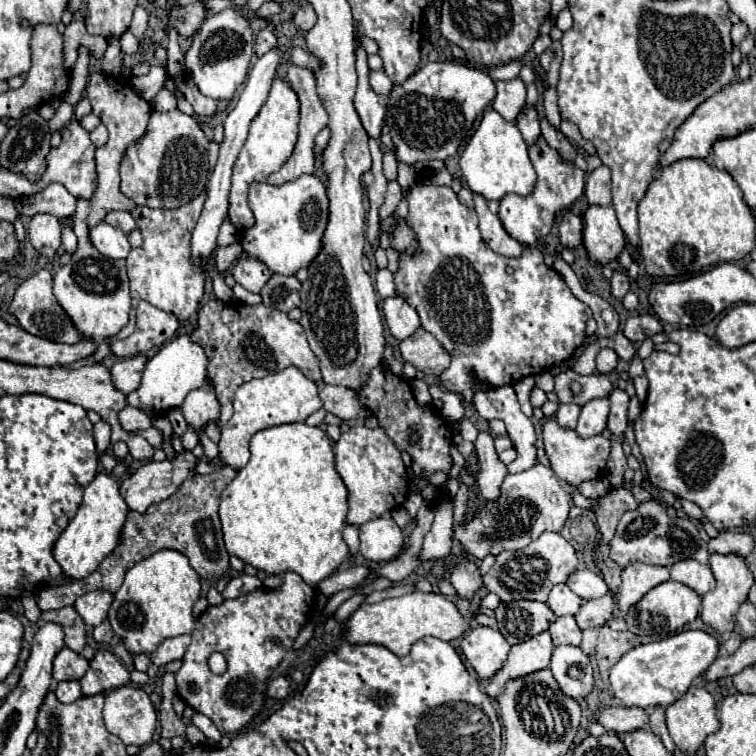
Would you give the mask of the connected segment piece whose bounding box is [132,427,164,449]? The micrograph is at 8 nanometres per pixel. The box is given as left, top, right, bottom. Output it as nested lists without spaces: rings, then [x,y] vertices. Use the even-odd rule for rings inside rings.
[[[150,427],[150,429],[146,429],[146,431],[132,431],[134,435],[140,435],[140,437],[144,437],[152,447],[162,447],[162,443],[164,443],[164,435],[162,435],[162,431],[160,429],[156,429],[156,427]]]

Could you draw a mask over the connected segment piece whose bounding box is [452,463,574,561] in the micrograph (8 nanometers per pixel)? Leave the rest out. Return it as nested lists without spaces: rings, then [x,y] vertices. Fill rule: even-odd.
[[[536,463],[528,471],[506,475],[500,487],[500,497],[494,501],[494,509],[490,509],[488,501],[466,523],[454,523],[452,537],[464,555],[480,561],[488,555],[496,557],[502,551],[520,551],[528,543],[536,541],[544,531],[560,531],[568,519],[572,505],[572,497],[562,491],[556,473],[550,467]]]

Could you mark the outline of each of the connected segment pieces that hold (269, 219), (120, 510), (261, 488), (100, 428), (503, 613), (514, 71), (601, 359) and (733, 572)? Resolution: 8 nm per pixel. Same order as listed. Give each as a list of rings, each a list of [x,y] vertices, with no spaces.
[[[310,173],[280,187],[254,183],[248,199],[256,225],[242,233],[244,251],[266,263],[272,273],[296,275],[298,269],[306,269],[320,253],[320,237],[328,225],[328,195],[320,177]]]
[[[100,473],[84,491],[84,501],[76,513],[76,517],[70,521],[66,531],[58,537],[52,555],[60,563],[62,573],[70,581],[80,581],[96,571],[96,567],[108,557],[120,539],[120,529],[126,521],[128,505],[124,503],[118,483],[110,477]]]
[[[288,423],[258,431],[250,439],[250,461],[224,489],[220,521],[230,555],[270,573],[298,573],[316,587],[348,557],[342,539],[348,489],[334,467],[332,441],[320,427]]]
[[[98,421],[92,429],[92,437],[94,437],[94,443],[96,443],[96,449],[100,453],[104,453],[110,445],[110,425],[106,421]]]
[[[510,601],[496,607],[496,621],[506,641],[514,645],[516,641],[512,639],[534,637],[546,631],[556,621],[556,615],[540,601]]]
[[[519,60],[512,61],[510,63],[495,67],[495,68],[482,68],[490,77],[494,80],[509,81],[518,76],[518,73],[522,67]]]
[[[602,349],[596,357],[596,365],[598,365],[598,371],[600,373],[610,373],[616,369],[616,363],[618,363],[618,355],[612,351],[612,349]]]
[[[710,555],[710,569],[716,577],[716,589],[702,597],[700,617],[718,635],[722,635],[722,633],[730,633],[734,629],[738,607],[740,607],[740,603],[746,601],[748,591],[754,585],[754,577],[752,577],[744,557],[738,557],[738,555]]]

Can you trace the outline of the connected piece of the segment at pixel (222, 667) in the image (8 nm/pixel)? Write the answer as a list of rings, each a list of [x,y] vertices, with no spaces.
[[[215,652],[209,657],[208,664],[214,674],[223,674],[227,670],[226,658],[219,652]]]

